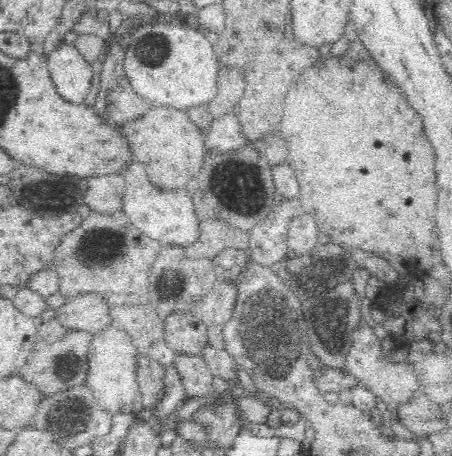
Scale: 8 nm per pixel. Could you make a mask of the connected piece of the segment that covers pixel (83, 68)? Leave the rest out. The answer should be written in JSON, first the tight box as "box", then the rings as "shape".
{"box":[45,42,93,103],"shape":[[[67,42],[48,53],[45,59],[56,91],[64,99],[80,103],[92,85],[93,63],[73,43]]]}

